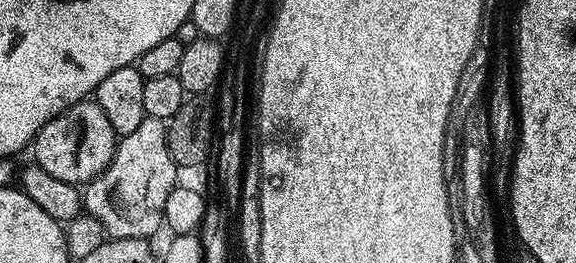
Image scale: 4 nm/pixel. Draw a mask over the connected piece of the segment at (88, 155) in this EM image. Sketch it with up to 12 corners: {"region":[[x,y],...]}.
{"region":[[92,99],[38,130],[32,159],[84,186],[113,160],[117,131]]}

